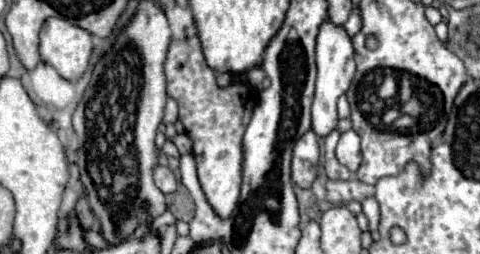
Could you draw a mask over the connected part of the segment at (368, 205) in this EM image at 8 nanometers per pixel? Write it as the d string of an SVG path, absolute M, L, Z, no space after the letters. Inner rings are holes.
M375 198L363 200L363 212L365 212L367 220L369 220L369 228L377 230L377 226L379 226L379 206L377 206L377 200Z

